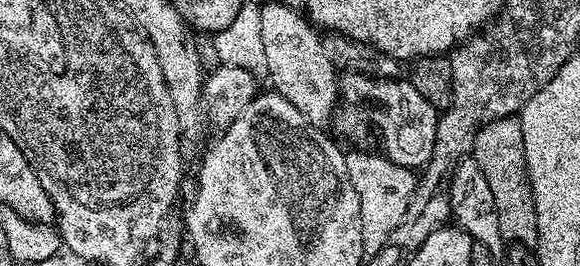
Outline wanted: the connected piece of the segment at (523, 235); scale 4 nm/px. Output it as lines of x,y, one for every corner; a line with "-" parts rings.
521,118
497,119
495,123
484,125
476,133
472,157
480,165
480,173
488,180
492,188
492,197
496,201
496,217
500,221
500,233
507,244
522,243
533,248
538,242
536,225
536,205
532,185
524,157
524,133

